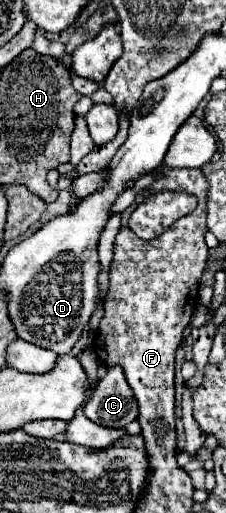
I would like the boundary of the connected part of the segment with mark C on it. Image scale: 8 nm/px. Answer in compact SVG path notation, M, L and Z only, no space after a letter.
M119 365L109 367L107 375L99 379L93 397L83 405L83 413L93 423L113 429L123 429L127 423L137 419L137 399Z

